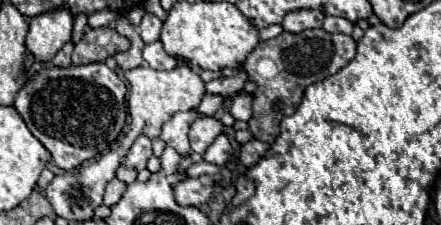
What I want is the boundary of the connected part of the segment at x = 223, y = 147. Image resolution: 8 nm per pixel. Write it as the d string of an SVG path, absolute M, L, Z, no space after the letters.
M218 135L216 141L212 143L212 147L208 147L208 151L204 153L204 159L210 161L210 163L218 163L218 165L224 165L230 155L234 153L234 147L232 147L232 141L228 139L228 135Z

